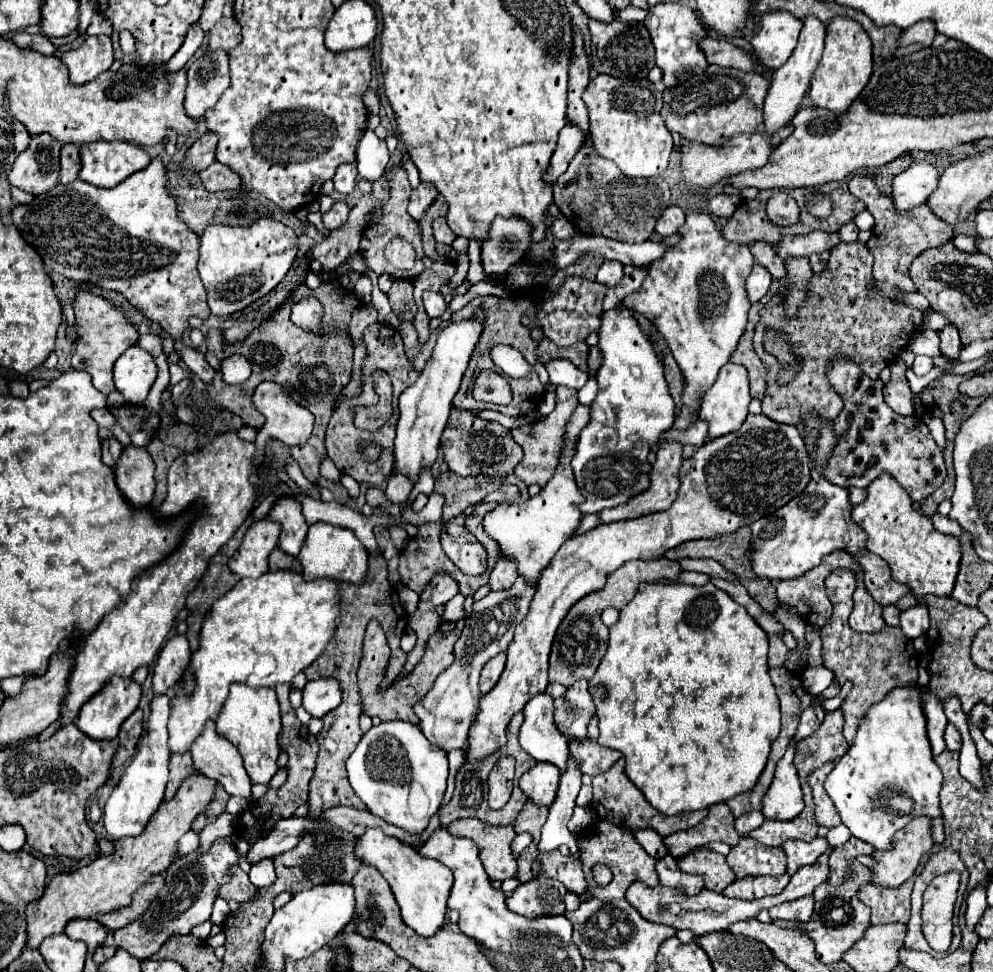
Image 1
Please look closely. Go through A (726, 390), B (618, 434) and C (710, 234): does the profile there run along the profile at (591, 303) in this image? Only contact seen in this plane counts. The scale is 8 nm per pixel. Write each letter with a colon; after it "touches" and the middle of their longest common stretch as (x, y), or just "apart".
A: apart
B: touches (605, 310)
C: touches (636, 290)

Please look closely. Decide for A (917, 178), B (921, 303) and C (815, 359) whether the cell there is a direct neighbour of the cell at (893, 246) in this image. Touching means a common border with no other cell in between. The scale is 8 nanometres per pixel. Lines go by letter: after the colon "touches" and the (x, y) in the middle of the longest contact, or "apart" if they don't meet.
A: touches (908, 209)
B: touches (903, 292)
C: touches (874, 284)

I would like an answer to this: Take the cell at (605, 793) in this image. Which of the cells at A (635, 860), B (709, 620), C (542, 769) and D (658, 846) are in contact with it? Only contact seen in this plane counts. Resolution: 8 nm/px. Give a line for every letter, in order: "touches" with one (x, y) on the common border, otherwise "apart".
A: touches (615, 824)
B: touches (648, 801)
C: apart
D: touches (650, 829)

